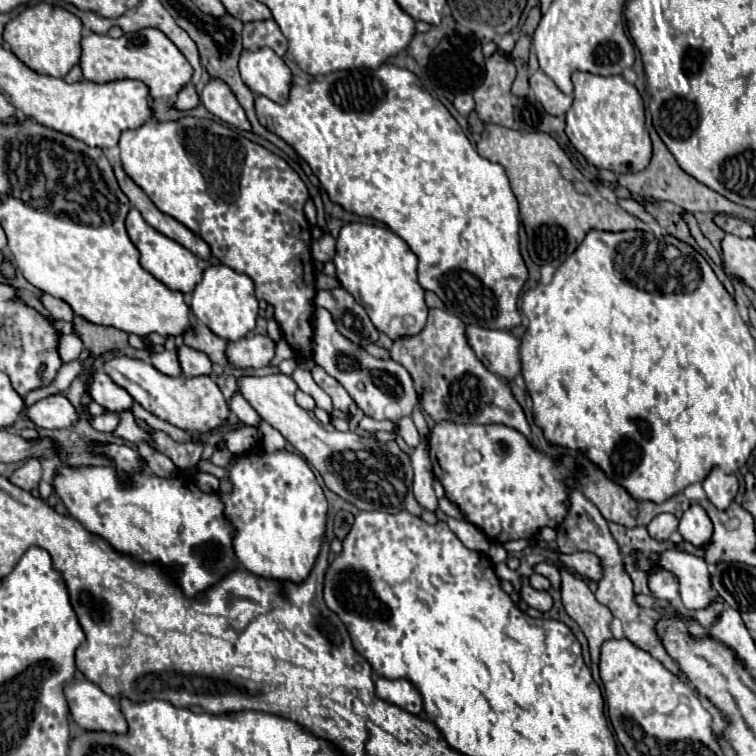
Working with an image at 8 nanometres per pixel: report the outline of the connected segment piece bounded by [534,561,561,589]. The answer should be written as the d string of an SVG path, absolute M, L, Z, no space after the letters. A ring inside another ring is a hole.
M545 561L535 566L534 571L547 577L551 581L551 585L555 589L559 589L559 583L561 583L561 577L559 577L559 571L555 565Z

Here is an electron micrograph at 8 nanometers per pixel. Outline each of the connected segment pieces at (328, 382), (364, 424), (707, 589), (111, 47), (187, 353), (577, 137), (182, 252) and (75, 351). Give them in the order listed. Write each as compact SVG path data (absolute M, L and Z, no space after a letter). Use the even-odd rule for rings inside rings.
M315 365L315 367L311 369L311 375L313 375L315 383L331 397L335 409L347 411L347 407L353 405L353 399L351 399L351 395L347 393L347 389L345 389L335 377L331 377L327 371L323 371L323 367Z
M363 415L363 419L359 421L359 427L369 431L369 433L377 433L377 431L393 431L395 423L391 423L391 421L375 421L369 415Z
M667 549L661 553L659 565L677 575L681 585L679 595L687 609L707 609L713 603L715 589L711 585L711 575L703 557L681 553L677 549Z
M143 29L137 33L127 33L119 39L111 39L109 35L89 33L81 39L81 69L87 81L93 83L109 83L117 79L139 79L147 83L149 95L153 99L173 97L179 93L183 85L191 79L191 65L187 63L185 55L163 35L155 29Z
M189 347L179 349L179 363L183 369L185 377L195 377L195 375L211 375L211 361L207 359L205 353L193 351Z
M581 71L573 73L573 85L573 105L565 125L571 145L597 169L609 169L617 175L643 171L651 161L651 139L645 129L643 99L635 85L621 75L601 77Z
M137 209L129 211L125 225L127 225L127 233L129 233L131 241L141 251L141 265L153 277L157 277L159 281L163 281L169 289L177 289L181 293L191 293L197 287L197 283L203 279L205 267L209 265L205 259L193 255L189 249L185 249L183 245L179 245L177 241L173 241L173 239L161 235L159 231L155 231L153 227L149 227Z
M63 333L59 337L59 355L63 355L63 361L69 363L69 361L75 361L79 359L81 351L83 351L83 341L79 335L75 333Z

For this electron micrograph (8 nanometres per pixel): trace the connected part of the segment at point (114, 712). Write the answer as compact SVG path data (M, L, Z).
M69 681L65 687L65 697L75 723L85 731L105 731L125 735L129 731L127 721L121 713L121 705L103 693L95 683Z

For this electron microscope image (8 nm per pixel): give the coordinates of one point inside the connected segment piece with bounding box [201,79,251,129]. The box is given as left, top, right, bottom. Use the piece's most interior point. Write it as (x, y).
(216, 96)

